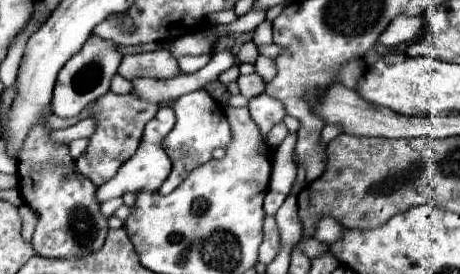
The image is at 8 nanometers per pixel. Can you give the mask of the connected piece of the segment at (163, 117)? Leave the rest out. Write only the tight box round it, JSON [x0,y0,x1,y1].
[97,105,176,203]

